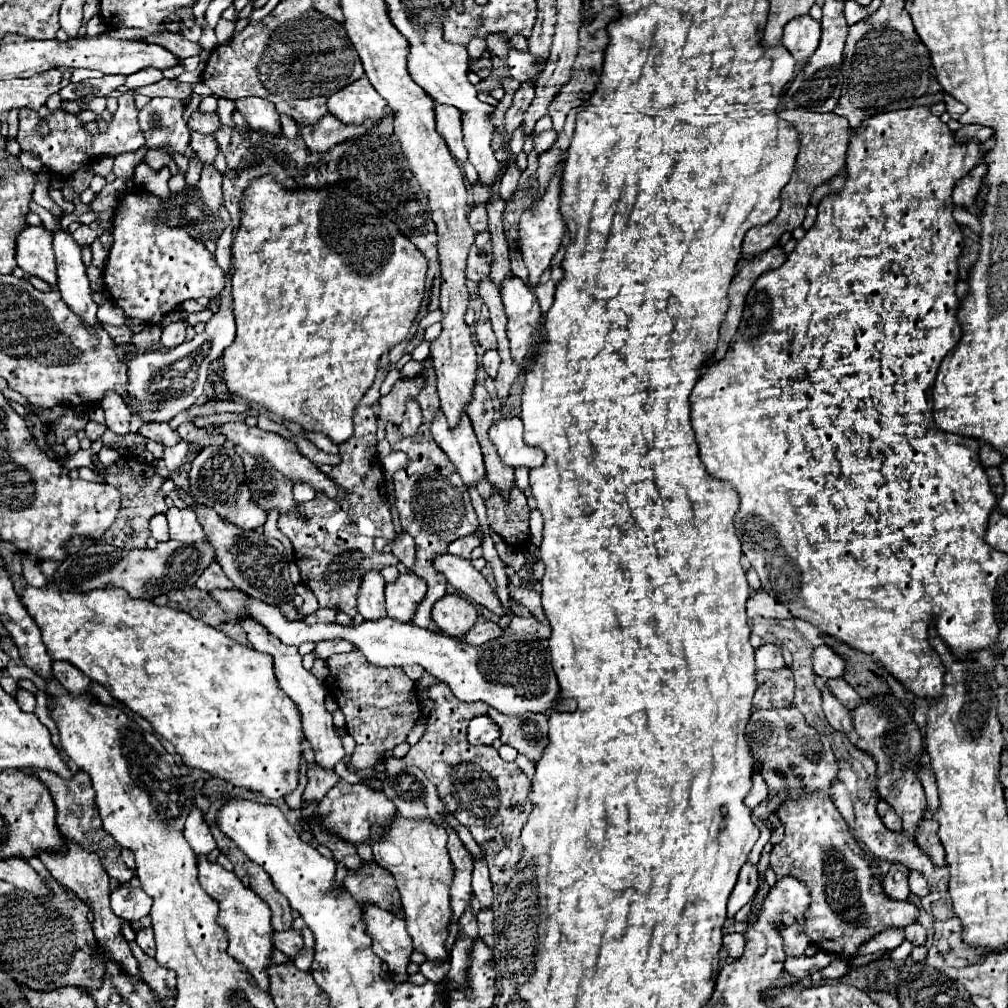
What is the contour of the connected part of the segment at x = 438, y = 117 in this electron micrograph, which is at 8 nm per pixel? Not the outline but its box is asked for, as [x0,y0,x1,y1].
[435,103,467,163]

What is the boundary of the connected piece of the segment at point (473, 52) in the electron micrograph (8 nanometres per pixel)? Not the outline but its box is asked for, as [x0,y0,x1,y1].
[467,39,487,59]

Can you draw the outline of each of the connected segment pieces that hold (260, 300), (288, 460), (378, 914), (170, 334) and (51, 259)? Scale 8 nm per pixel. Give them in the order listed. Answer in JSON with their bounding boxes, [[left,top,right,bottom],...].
[[223,177,427,443],[219,423,343,497],[363,905,413,983],[161,319,187,349],[15,225,55,287]]

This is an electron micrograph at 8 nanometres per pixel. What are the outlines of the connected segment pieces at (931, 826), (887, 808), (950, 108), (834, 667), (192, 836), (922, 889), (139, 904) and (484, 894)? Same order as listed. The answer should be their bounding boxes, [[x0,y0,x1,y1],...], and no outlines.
[[915,819,945,867],[877,801,901,831],[943,95,965,119],[813,645,845,677],[185,809,217,855],[909,871,929,897],[111,885,151,921],[473,857,493,907]]

